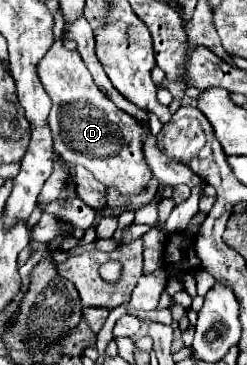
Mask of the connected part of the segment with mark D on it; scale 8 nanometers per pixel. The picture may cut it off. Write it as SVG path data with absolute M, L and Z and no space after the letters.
M58 40L38 64L38 76L52 100L48 124L54 136L54 150L68 166L88 168L106 188L116 188L122 196L142 194L152 180L152 168L144 158L144 138L150 128L132 118L100 92L80 54L66 50Z

